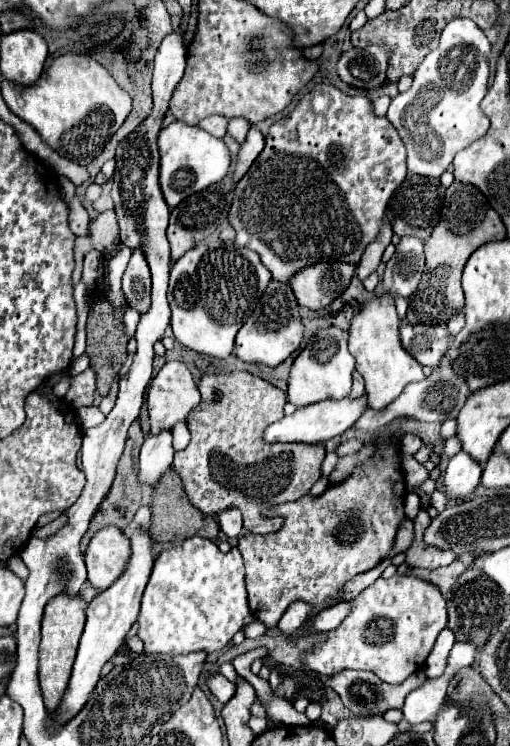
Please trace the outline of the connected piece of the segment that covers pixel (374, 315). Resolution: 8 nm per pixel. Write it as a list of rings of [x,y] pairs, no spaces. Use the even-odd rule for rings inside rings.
[[[387,294],[369,300],[353,318],[349,330],[349,352],[357,360],[355,370],[365,378],[367,404],[373,410],[387,408],[403,392],[407,384],[425,378],[421,364],[415,358],[411,358],[399,342],[399,318],[395,312],[395,302]]]

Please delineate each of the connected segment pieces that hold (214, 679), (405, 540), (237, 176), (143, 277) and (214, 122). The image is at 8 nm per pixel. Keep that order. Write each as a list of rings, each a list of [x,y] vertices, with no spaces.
[[[213,674],[213,676],[209,676],[207,678],[207,684],[209,684],[209,690],[211,690],[211,694],[219,700],[219,702],[223,702],[223,704],[227,704],[227,700],[231,700],[231,696],[235,696],[235,684],[233,682],[229,682],[223,674]]]
[[[405,518],[403,520],[403,524],[399,524],[399,530],[397,530],[397,538],[395,538],[395,548],[393,548],[393,552],[391,552],[391,556],[395,556],[395,554],[399,554],[399,552],[405,552],[411,542],[411,520],[409,518]]]
[[[251,128],[247,138],[245,138],[245,142],[241,144],[239,154],[237,154],[237,164],[235,164],[235,172],[233,172],[233,180],[235,182],[239,182],[245,176],[245,172],[251,168],[251,164],[255,162],[255,158],[263,150],[263,144],[265,144],[263,142],[263,134],[259,130]]]
[[[133,250],[131,262],[123,274],[123,294],[127,306],[139,314],[147,312],[151,306],[151,274],[141,250]]]
[[[213,114],[213,116],[203,118],[197,126],[203,128],[203,130],[207,130],[209,134],[213,134],[217,138],[223,138],[223,134],[227,132],[227,118],[219,116],[219,114]]]

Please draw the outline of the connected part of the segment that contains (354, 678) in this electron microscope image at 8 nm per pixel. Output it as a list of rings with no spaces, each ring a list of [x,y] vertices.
[[[345,670],[345,672],[339,672],[335,676],[329,678],[329,686],[341,696],[343,704],[355,714],[355,716],[363,716],[363,718],[369,718],[369,716],[381,716],[383,712],[391,710],[391,708],[403,708],[403,702],[405,702],[405,696],[409,692],[413,692],[415,688],[423,686],[425,684],[425,674],[423,670],[411,674],[405,682],[401,684],[387,684],[383,680],[379,680],[373,672],[357,672],[357,670]]]

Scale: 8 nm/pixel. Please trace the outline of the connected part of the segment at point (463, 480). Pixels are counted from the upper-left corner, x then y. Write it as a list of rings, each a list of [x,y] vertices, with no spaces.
[[[465,452],[455,454],[449,460],[447,470],[443,474],[443,490],[447,498],[463,500],[469,494],[473,494],[473,490],[479,486],[481,474],[483,474],[481,466],[475,464],[475,460],[469,454]]]

